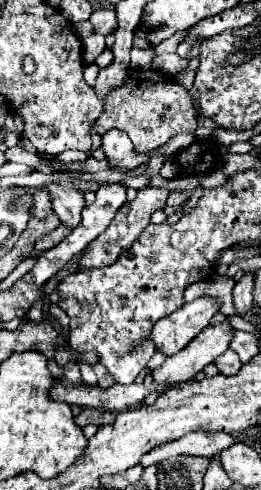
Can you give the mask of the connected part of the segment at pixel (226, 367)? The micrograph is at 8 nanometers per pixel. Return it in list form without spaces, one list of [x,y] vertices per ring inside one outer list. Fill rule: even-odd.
[[[226,350],[220,358],[216,358],[214,364],[216,364],[216,368],[220,370],[220,374],[224,374],[224,376],[236,374],[236,372],[240,370],[240,366],[242,366],[242,362],[238,360],[238,354],[232,352],[232,350]]]

